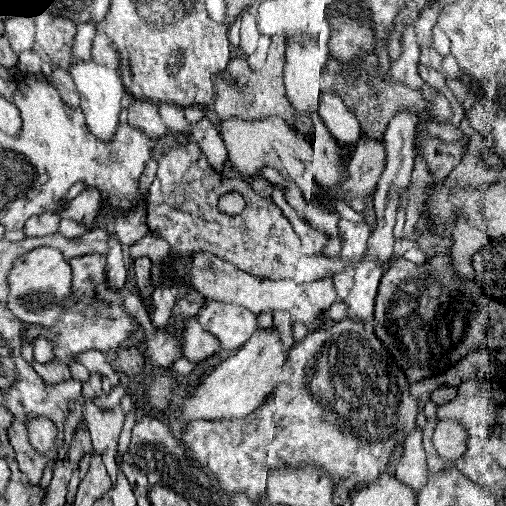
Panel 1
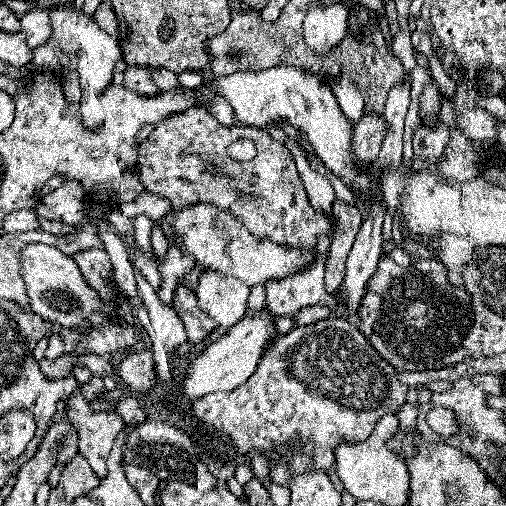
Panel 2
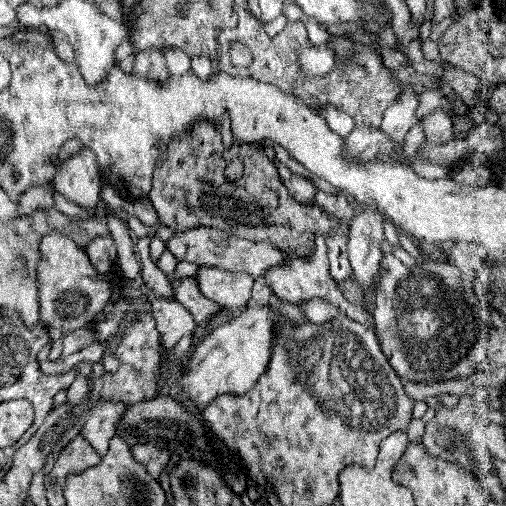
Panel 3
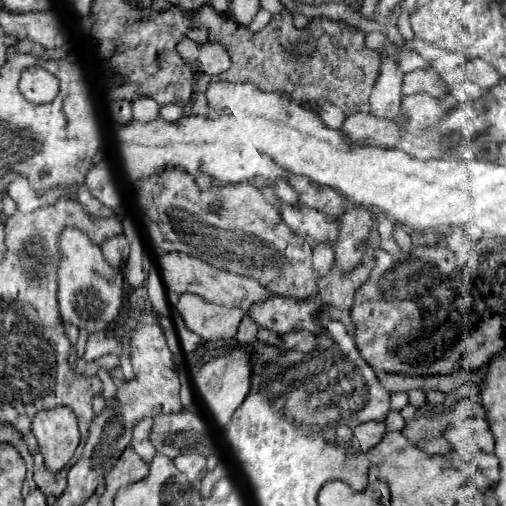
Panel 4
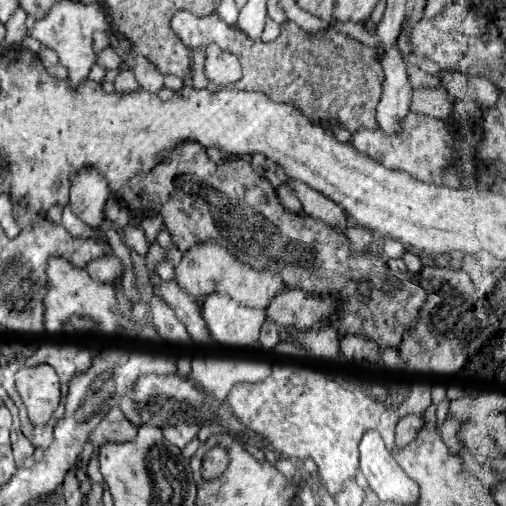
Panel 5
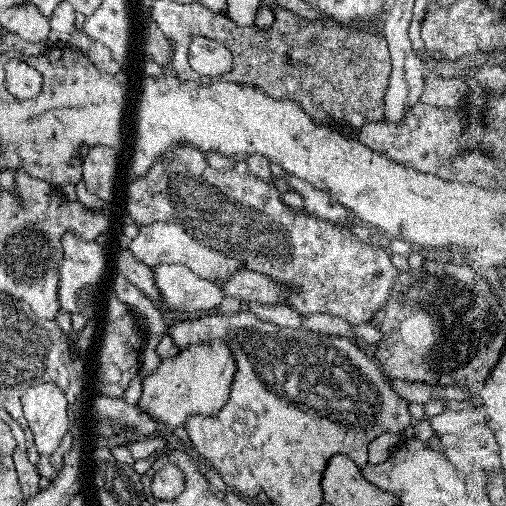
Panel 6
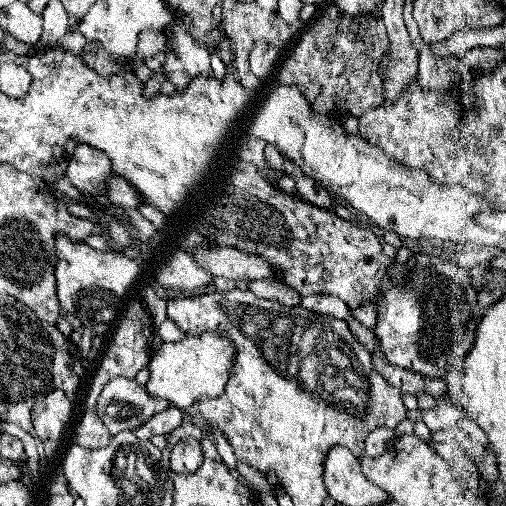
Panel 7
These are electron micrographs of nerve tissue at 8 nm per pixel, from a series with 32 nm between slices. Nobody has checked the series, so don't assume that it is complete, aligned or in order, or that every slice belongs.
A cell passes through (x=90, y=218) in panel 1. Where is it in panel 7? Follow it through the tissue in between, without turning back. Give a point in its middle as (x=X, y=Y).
(x=87, y=170)

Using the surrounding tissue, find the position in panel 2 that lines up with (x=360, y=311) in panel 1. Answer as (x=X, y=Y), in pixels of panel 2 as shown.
(x=344, y=312)

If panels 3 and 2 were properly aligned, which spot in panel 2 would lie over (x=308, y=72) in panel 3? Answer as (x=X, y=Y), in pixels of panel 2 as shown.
(x=320, y=38)

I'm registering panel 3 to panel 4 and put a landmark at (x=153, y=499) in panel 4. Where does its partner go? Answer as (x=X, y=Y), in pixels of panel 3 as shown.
(x=109, y=484)

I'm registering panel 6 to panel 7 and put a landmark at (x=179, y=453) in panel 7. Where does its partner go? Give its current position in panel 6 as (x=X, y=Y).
(x=162, y=478)

